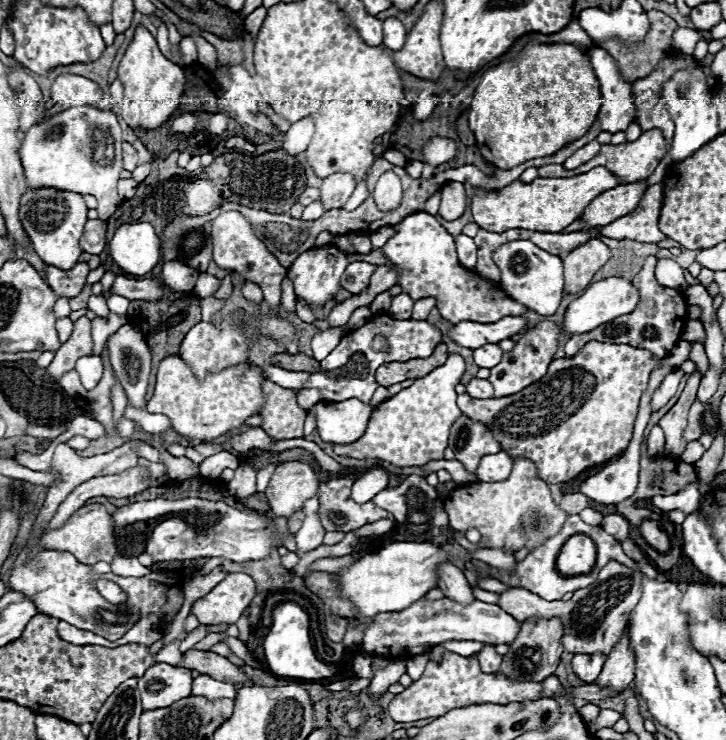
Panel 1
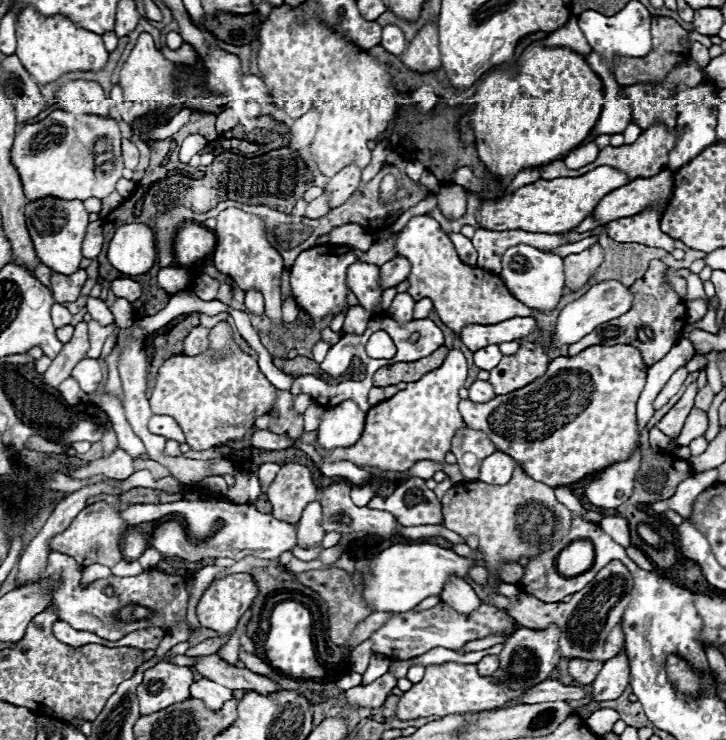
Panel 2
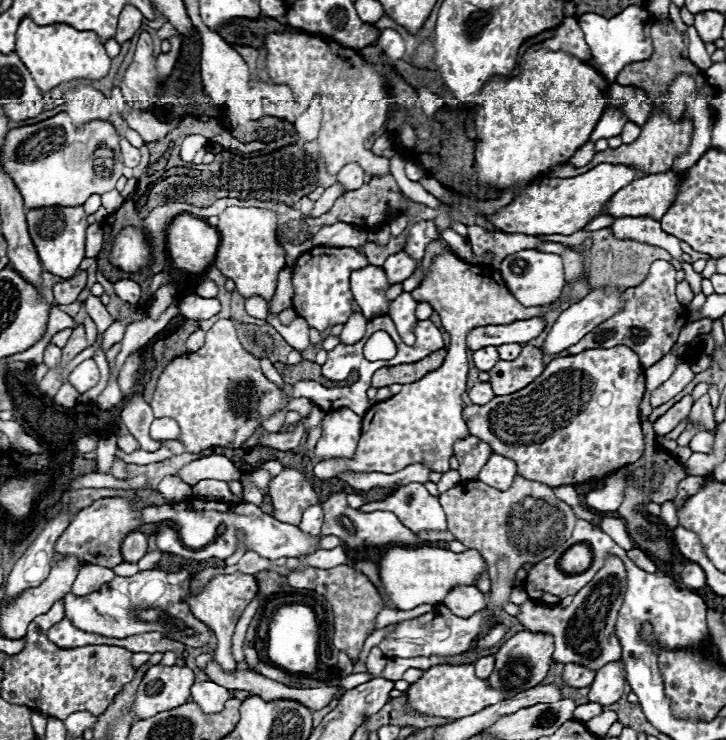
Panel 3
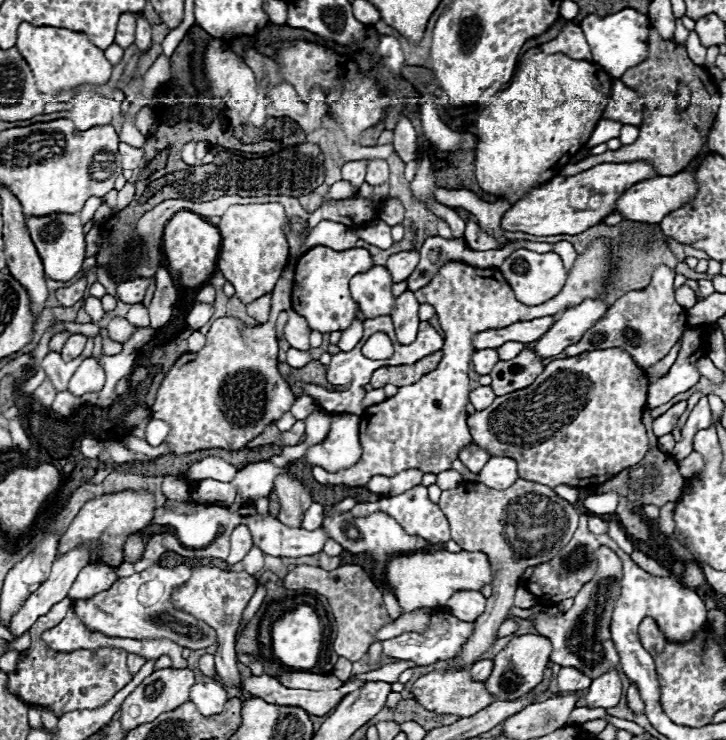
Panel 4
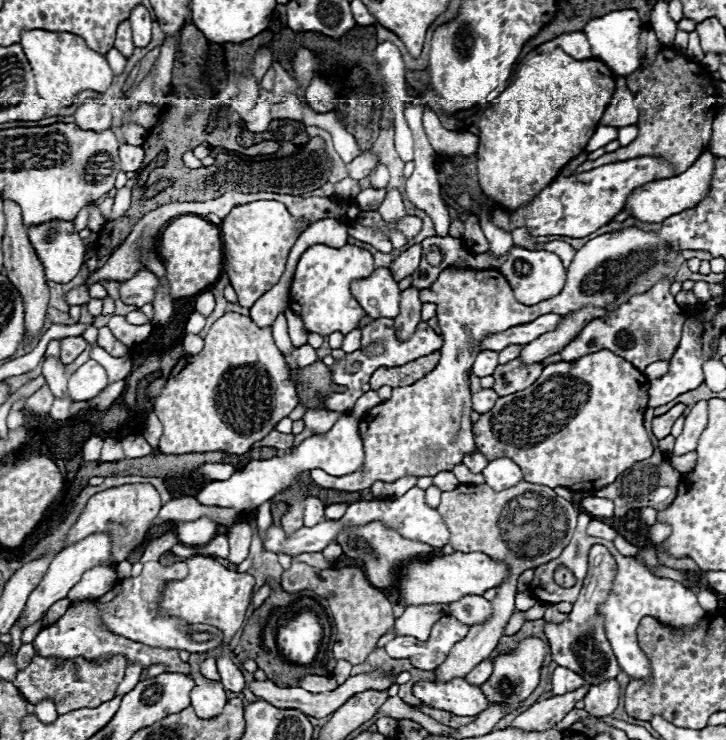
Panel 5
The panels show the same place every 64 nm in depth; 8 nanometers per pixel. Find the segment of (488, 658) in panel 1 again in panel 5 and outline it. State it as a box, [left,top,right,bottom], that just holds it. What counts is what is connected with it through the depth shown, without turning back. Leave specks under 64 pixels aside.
[466,660,492,686]

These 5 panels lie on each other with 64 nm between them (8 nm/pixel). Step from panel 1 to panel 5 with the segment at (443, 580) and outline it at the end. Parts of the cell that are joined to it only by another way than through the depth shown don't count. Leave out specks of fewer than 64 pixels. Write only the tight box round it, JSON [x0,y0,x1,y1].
[448,596,492,626]

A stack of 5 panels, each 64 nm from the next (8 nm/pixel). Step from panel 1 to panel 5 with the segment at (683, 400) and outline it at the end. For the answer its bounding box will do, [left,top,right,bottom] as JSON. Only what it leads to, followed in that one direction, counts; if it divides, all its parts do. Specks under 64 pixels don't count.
[652,404,686,438]

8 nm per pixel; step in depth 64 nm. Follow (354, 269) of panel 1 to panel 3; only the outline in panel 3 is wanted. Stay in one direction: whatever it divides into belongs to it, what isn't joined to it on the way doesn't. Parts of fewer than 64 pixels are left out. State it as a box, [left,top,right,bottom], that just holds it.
[350,266,388,318]

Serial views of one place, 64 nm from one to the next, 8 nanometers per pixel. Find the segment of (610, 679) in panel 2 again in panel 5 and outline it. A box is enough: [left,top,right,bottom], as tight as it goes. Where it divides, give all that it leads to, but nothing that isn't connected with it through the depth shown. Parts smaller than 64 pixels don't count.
[584,680,620,716]

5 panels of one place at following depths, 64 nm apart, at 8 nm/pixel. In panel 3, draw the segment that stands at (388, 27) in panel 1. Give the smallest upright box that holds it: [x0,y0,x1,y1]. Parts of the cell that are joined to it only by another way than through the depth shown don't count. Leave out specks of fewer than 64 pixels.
[378,28,406,60]

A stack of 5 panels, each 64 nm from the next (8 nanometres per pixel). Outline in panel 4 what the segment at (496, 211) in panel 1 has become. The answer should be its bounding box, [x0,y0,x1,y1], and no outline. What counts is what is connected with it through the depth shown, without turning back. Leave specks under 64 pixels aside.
[500,162,656,236]

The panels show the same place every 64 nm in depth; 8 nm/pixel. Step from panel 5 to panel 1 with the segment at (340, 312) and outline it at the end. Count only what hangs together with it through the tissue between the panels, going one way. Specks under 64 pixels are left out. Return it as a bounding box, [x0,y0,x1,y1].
[288,244,346,306]

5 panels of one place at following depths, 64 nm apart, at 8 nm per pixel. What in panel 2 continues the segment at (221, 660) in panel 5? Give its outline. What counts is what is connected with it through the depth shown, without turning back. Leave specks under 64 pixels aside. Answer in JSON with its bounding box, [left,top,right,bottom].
[196,574,258,636]

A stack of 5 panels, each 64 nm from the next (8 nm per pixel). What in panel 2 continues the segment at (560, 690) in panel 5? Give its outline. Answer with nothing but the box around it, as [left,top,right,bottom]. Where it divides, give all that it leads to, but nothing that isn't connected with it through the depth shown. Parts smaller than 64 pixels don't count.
[568,660,602,684]

